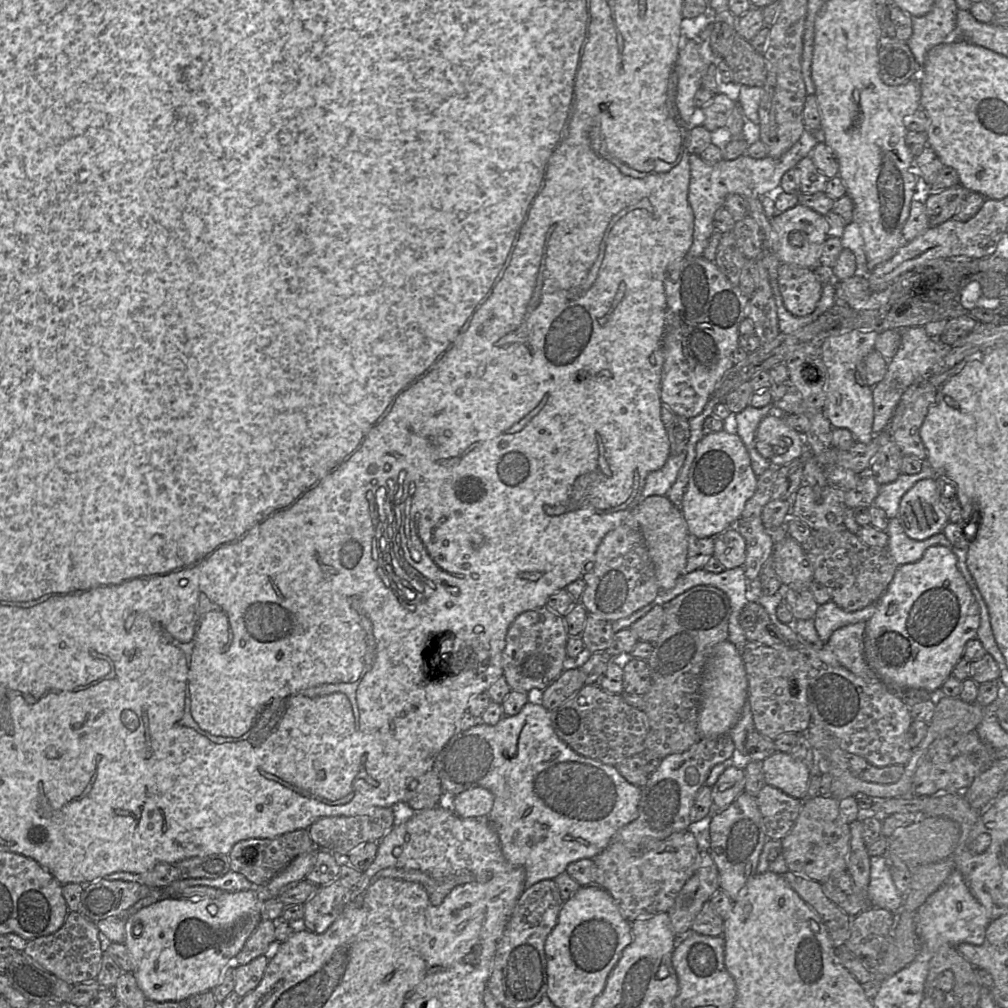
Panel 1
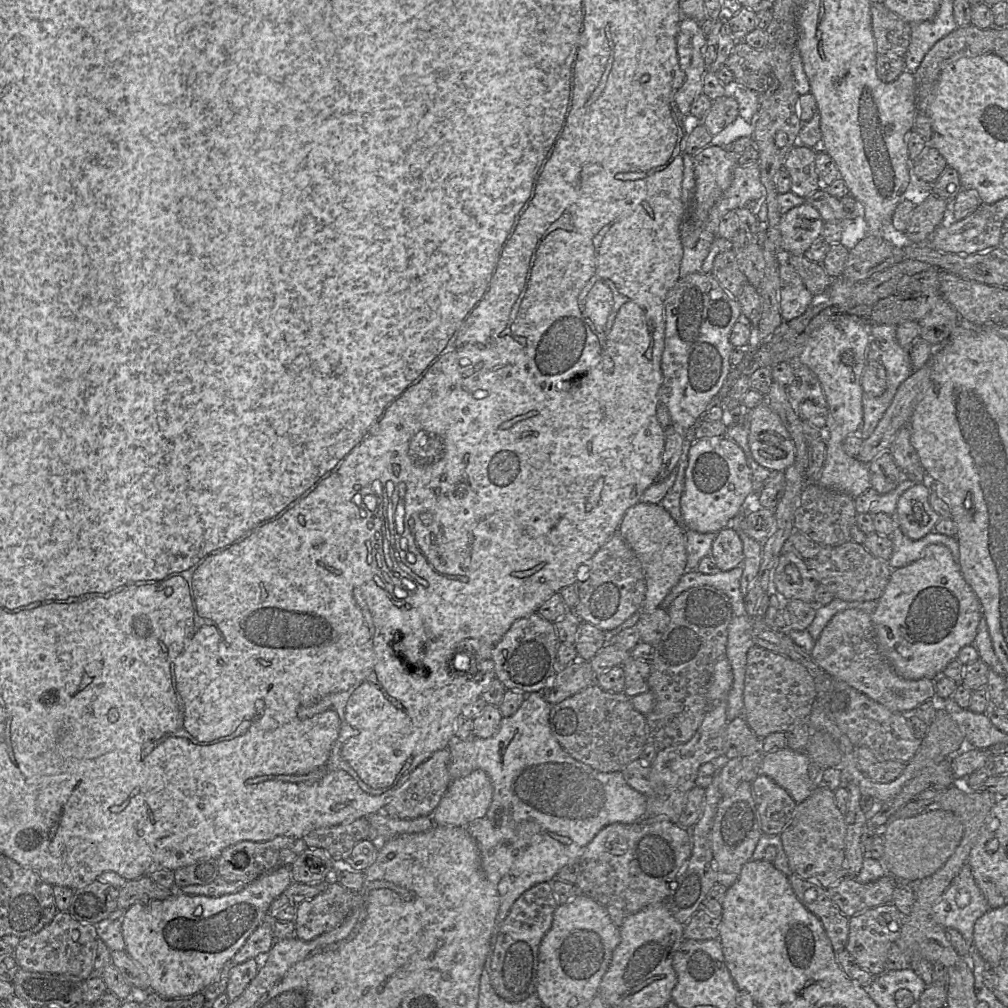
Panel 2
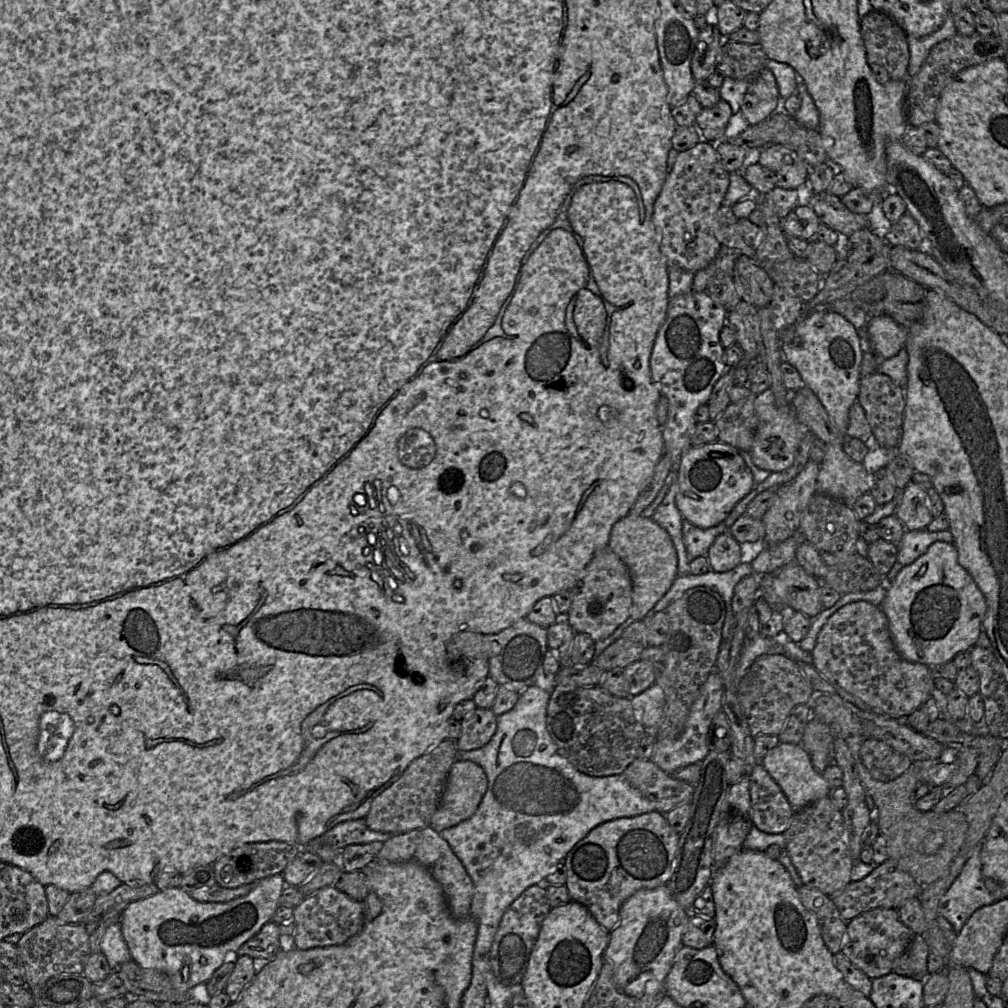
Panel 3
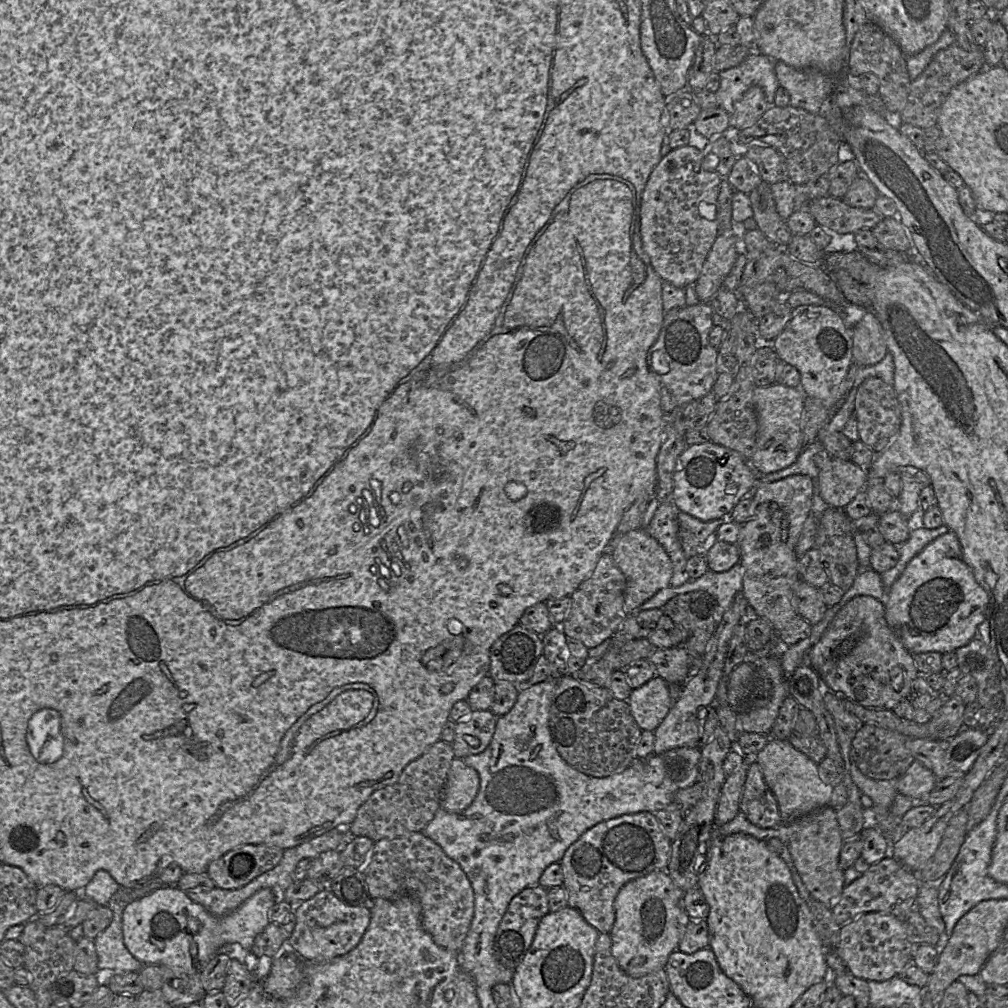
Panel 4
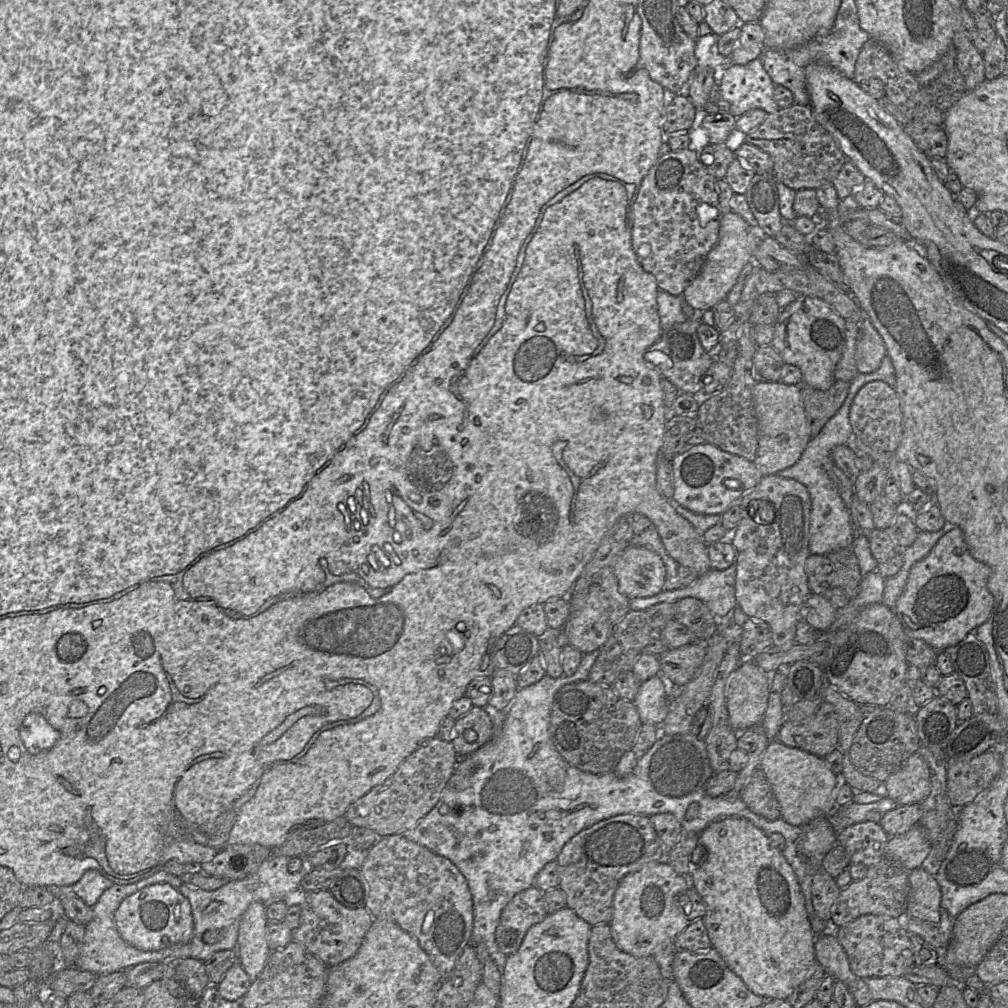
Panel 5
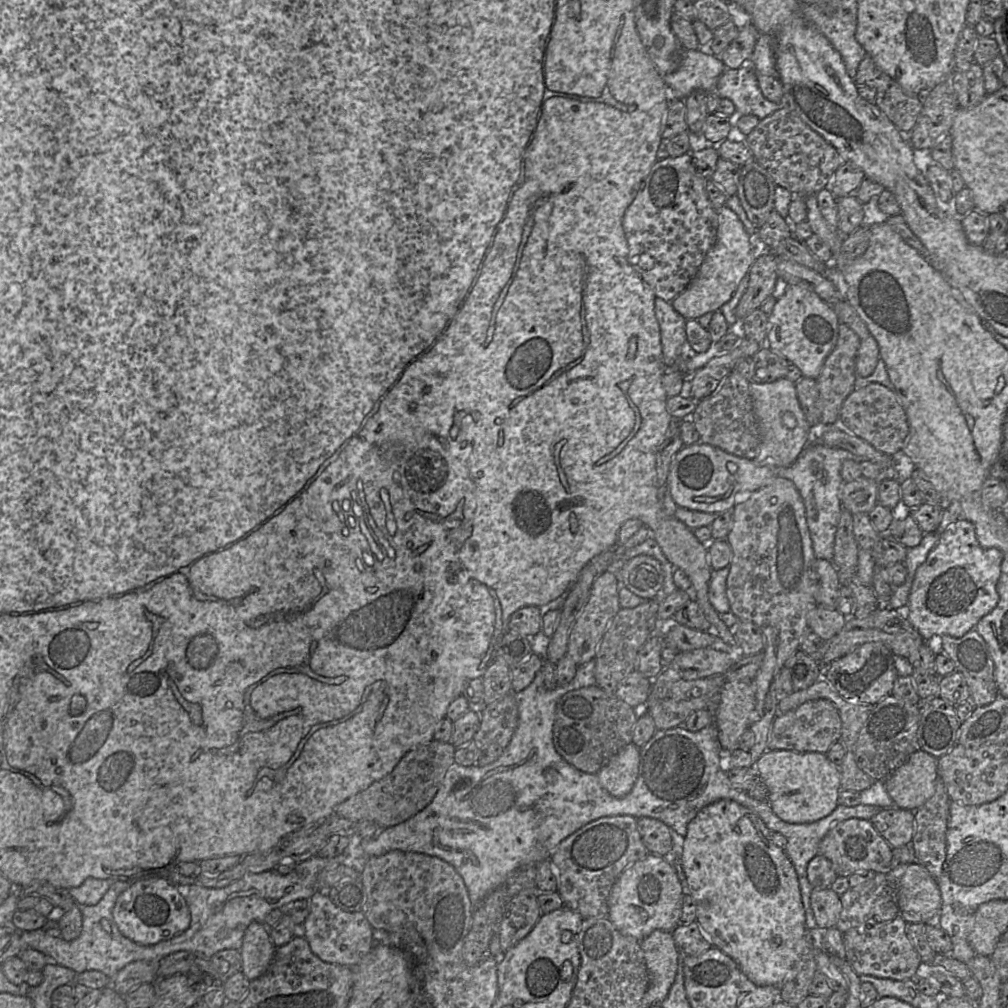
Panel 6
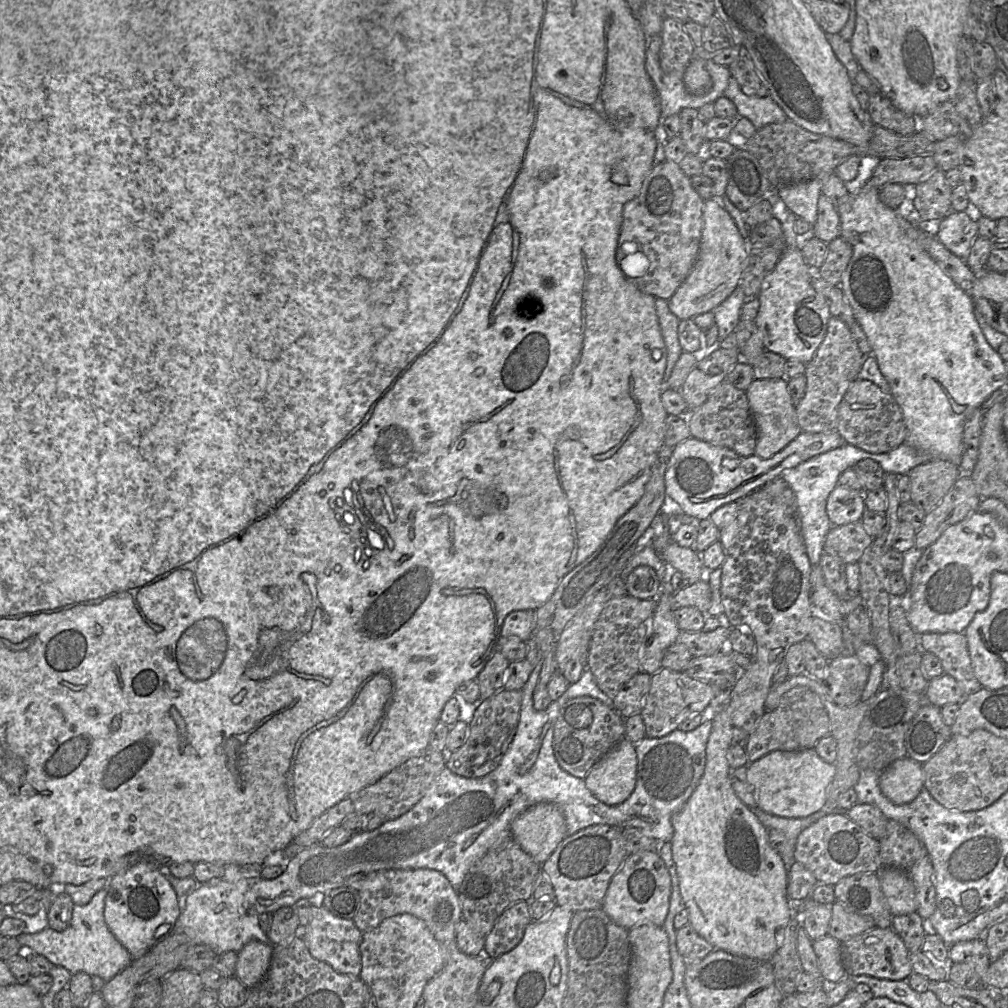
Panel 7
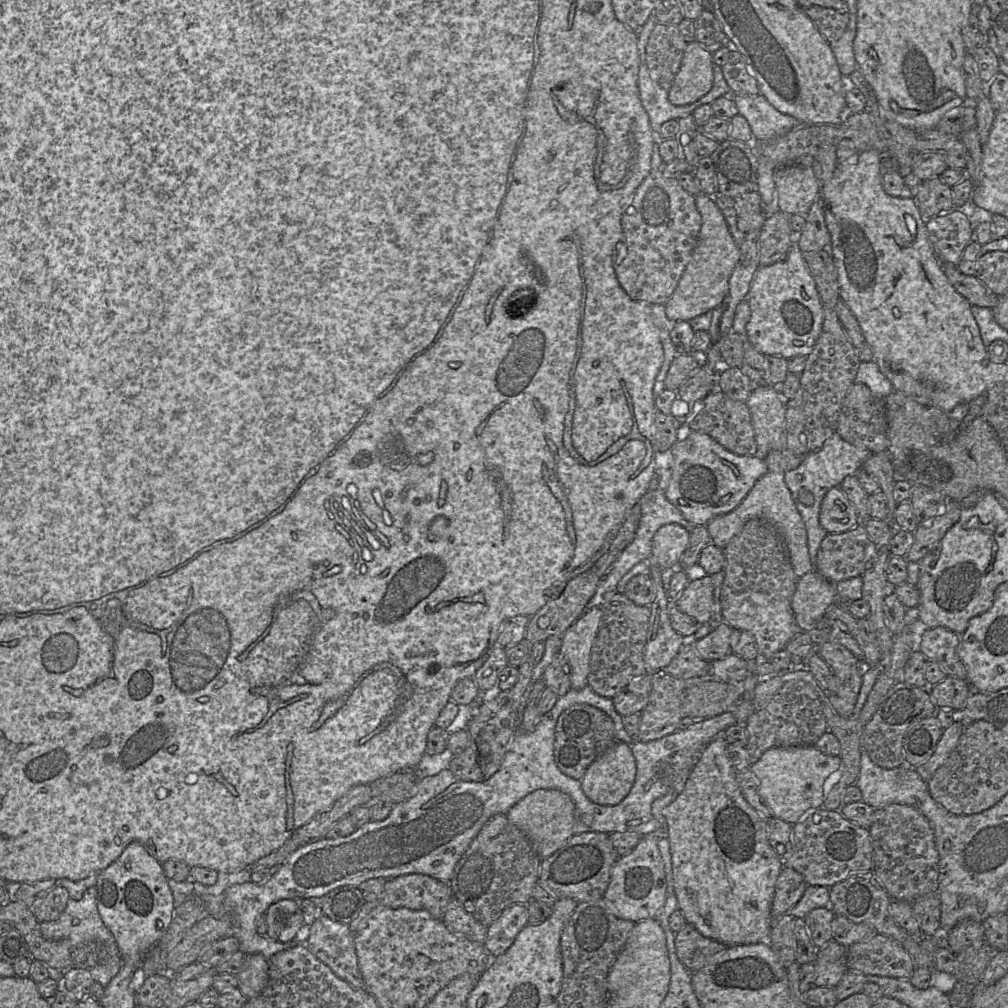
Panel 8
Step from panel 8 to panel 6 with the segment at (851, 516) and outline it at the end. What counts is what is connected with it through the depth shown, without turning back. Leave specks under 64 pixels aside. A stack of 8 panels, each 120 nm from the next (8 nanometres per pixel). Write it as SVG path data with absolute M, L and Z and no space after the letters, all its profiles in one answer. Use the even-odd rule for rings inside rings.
M863 476L850 482L844 482L841 488L842 508L852 515L868 514L878 503L878 486L879 483Z

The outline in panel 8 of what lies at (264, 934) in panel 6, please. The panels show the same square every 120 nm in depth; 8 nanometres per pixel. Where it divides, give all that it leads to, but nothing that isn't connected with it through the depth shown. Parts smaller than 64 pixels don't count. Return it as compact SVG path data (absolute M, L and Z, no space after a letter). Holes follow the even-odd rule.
M248 954L241 971L237 974L238 988L247 999L256 997L268 982L268 959L262 954Z

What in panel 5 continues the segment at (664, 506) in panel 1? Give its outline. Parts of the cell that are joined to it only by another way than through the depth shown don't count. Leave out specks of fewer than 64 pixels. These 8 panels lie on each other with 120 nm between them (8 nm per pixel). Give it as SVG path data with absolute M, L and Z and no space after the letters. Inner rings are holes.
M629 545L615 560L612 570L618 579L618 587L628 599L654 596L663 591L666 567L662 558L645 547Z

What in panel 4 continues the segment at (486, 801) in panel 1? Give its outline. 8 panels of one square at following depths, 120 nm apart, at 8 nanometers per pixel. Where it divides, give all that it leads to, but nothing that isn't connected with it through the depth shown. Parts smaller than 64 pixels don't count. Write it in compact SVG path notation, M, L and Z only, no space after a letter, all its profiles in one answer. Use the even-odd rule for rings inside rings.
M455 757L441 800L441 807L449 812L462 812L474 801L480 785L478 772Z

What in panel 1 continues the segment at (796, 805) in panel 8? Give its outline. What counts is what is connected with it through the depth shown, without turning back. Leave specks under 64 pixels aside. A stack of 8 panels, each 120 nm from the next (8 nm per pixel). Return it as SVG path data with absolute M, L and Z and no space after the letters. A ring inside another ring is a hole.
M775 752L762 761L766 784L800 800L807 799L810 766L793 758L790 753Z

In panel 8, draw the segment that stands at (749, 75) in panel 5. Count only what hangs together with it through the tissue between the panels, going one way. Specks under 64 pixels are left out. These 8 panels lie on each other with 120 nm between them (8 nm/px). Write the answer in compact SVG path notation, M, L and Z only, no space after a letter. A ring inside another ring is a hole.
M730 92L729 97L735 103L738 115L747 120L755 140L775 139L799 125L805 125L776 110L761 94L738 95Z

